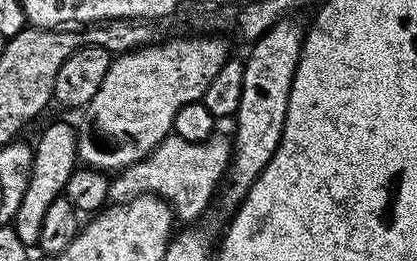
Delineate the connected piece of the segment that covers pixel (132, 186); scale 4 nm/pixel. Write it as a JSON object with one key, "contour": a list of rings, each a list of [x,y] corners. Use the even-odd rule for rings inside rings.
{"contour":[[[221,133],[209,135],[204,141],[193,143],[184,137],[168,134],[148,157],[144,157],[131,167],[117,172],[110,179],[110,199],[122,203],[137,195],[158,195],[166,200],[171,211],[182,221],[196,221],[206,211],[214,190],[227,178],[232,158],[232,143]]]}

